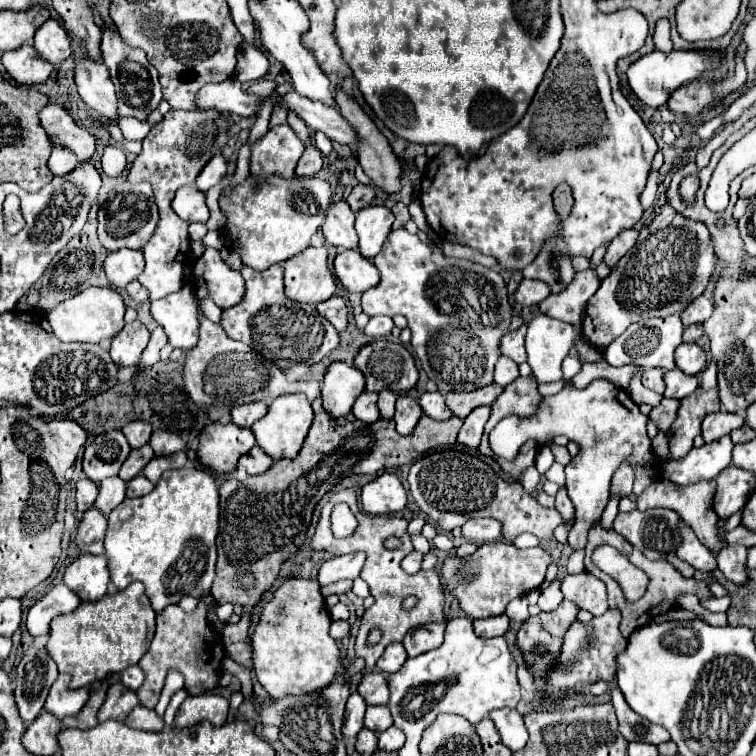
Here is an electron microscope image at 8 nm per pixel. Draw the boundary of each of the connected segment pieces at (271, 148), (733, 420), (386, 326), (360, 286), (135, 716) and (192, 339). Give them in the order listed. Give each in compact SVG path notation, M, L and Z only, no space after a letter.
M279 125L253 145L251 175L255 179L267 175L291 177L303 151L305 143L293 133L293 129L289 125Z
M719 411L719 413L711 413L703 419L703 439L705 443L711 443L711 441L717 441L725 435L729 435L731 431L735 429L741 429L745 423L743 417L739 415L733 415L733 413L727 413L727 411Z
M371 317L367 327L365 327L365 335L367 337L387 337L393 329L393 319L391 317Z
M341 251L335 257L335 275L351 293L363 293L379 283L377 267L359 255L359 251Z
M137 705L127 715L125 725L129 725L131 729L141 729L141 731L151 731L151 733L157 733L157 731L161 731L165 727L163 719L155 711L151 711L147 707L141 707L141 705Z
M191 287L153 301L151 303L153 319L165 329L169 343L183 351L193 349L199 339L199 299Z

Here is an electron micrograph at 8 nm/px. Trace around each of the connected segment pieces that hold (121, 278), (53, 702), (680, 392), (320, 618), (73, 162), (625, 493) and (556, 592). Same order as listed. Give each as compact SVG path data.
M121 249L121 251L107 255L103 269L107 273L107 279L115 287L125 287L127 283L131 283L139 277L139 273L143 271L143 265L145 265L145 259L143 259L141 251Z
M65 673L59 675L53 687L49 689L49 697L45 701L45 711L53 713L57 719L77 715L89 699L89 687L69 689L69 681L71 681L69 675Z
M671 369L665 373L665 385L667 385L665 397L683 399L699 387L699 379L697 379L697 375L685 375L679 369Z
M291 577L283 581L271 601L261 609L259 621L251 635L253 669L257 681L271 697L283 697L287 693L303 695L323 689L339 673L341 659L335 639L329 635L329 613L319 591L317 580Z
M57 145L53 147L51 159L49 159L49 169L51 169L53 175L63 175L69 169L73 171L77 167L77 163L79 163L79 159L77 159L77 155L71 149L57 147Z
M623 461L619 465L619 469L613 475L613 485L611 485L611 493L613 495L621 495L621 497L629 497L631 489L633 489L633 479L635 479L635 469L631 461Z
M557 579L547 589L541 591L537 605L541 607L541 611L555 611L561 601L563 601L563 595L561 595L561 589L559 589L559 579Z

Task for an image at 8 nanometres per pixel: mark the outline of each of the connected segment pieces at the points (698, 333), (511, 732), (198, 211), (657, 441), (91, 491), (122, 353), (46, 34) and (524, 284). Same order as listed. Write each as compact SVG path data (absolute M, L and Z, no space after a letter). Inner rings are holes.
M691 325L691 327L687 327L687 329L683 331L683 341L685 341L685 343L695 343L695 341L699 341L703 335L705 335L703 325Z
M497 709L489 713L489 719L495 723L503 743L511 751L521 751L525 747L529 734L517 709Z
M189 185L181 187L181 191L177 191L173 199L173 209L187 223L193 223L193 221L205 223L209 219L205 193L197 191L197 187L189 187Z
M659 431L659 435L653 439L653 451L657 457L661 457L663 461L669 459L669 451L667 451L667 441L665 441L665 433Z
M83 477L77 481L77 495L75 495L75 501L77 501L77 513L85 513L89 507L93 507L95 499L97 499L97 483L93 483L91 479Z
M135 319L133 323L127 323L111 341L111 359L117 367L137 367L143 349L147 347L149 331L147 327Z
M51 17L37 29L35 49L43 59L47 59L53 65L65 61L71 55L71 41L59 19Z
M523 279L515 291L515 301L521 305L539 305L549 295L549 285L541 281Z

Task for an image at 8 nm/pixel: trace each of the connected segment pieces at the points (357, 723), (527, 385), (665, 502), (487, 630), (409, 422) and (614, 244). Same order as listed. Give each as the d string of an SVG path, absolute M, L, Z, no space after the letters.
M355 691L351 693L345 709L345 721L343 721L343 735L345 737L355 737L363 729L363 717L365 717L367 703L361 699L361 695Z
M517 377L513 383L509 383L505 387L505 391L501 393L501 397L493 403L493 413L485 425L483 437L478 447L478 451L482 455L493 457L488 442L488 435L493 431L493 427L507 415L531 415L537 411L541 401L541 395L537 391L537 381L531 377Z
M655 481L637 497L637 509L639 511L647 511L651 507L669 507L673 511L677 511L681 515L681 519L695 531L697 539L709 547L709 551L713 555L717 555L717 551L721 551L723 547L723 537L719 535L717 523L719 517L713 513L713 491L715 491L715 481L699 481L691 487L681 487L681 485L673 485L671 481Z
M497 615L497 617L489 617L489 619L477 619L477 621L473 621L473 625L475 625L475 633L479 637L497 637L497 635L507 633L509 617Z
M399 395L397 399L397 411L395 411L395 423L399 435L411 435L415 425L419 423L423 415L423 409L419 407L419 401L409 395Z
M627 229L627 231L621 231L607 247L607 253L605 253L605 265L607 267L615 267L617 261L635 245L637 241L637 229Z

